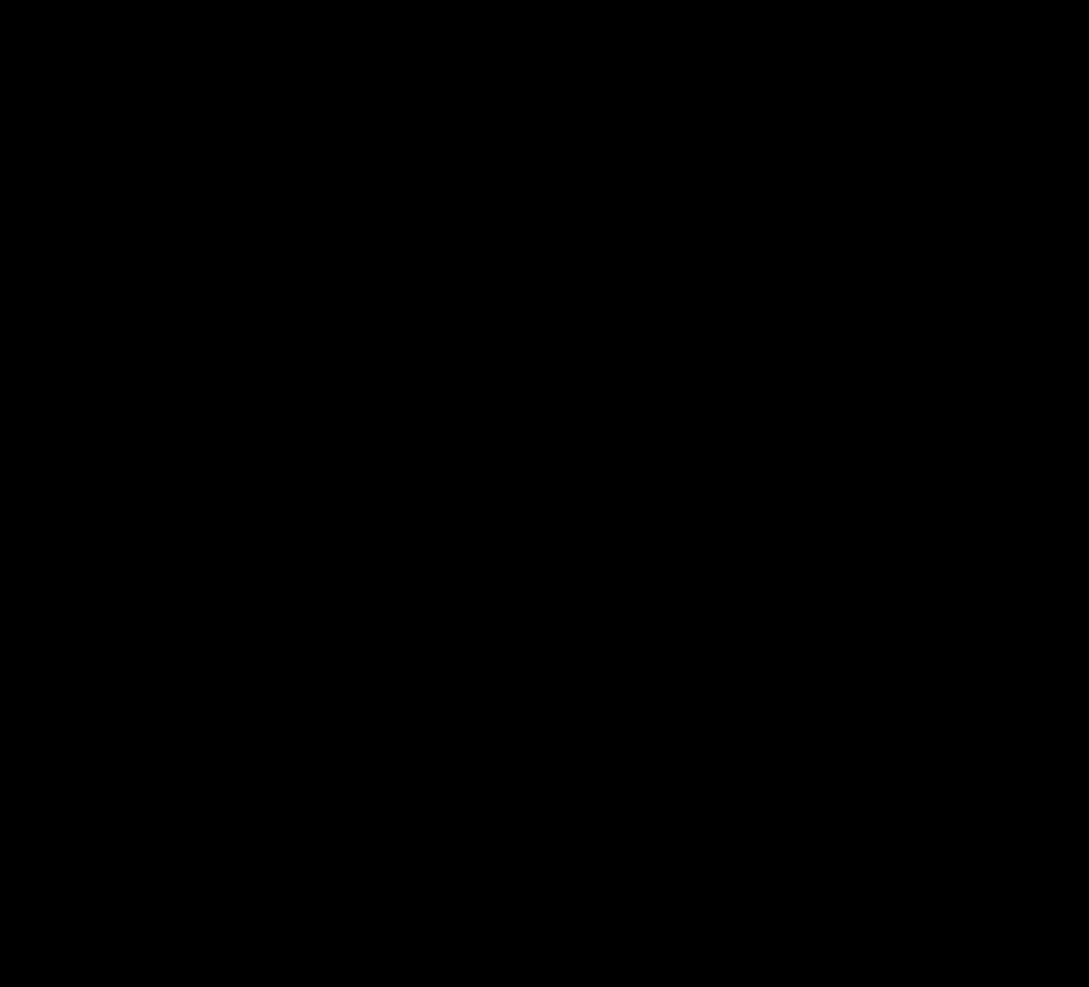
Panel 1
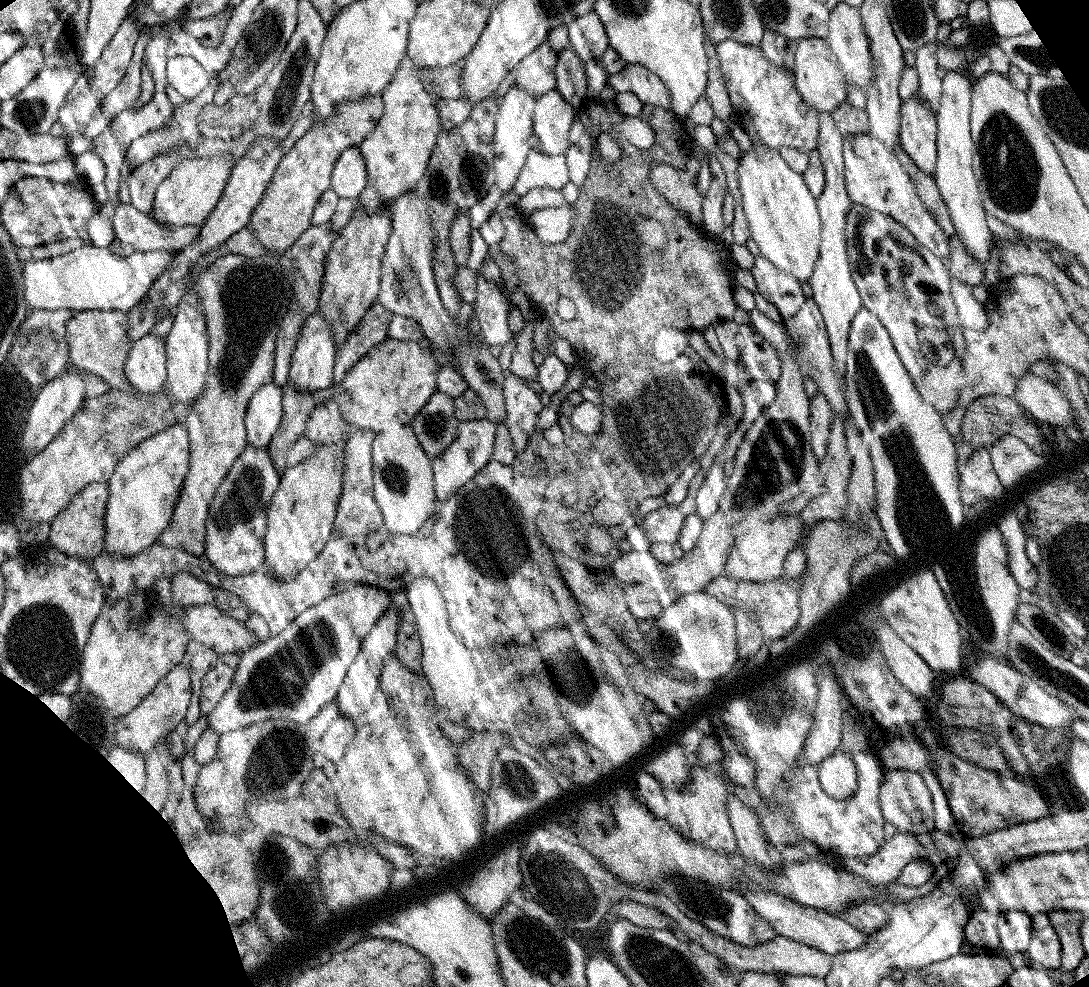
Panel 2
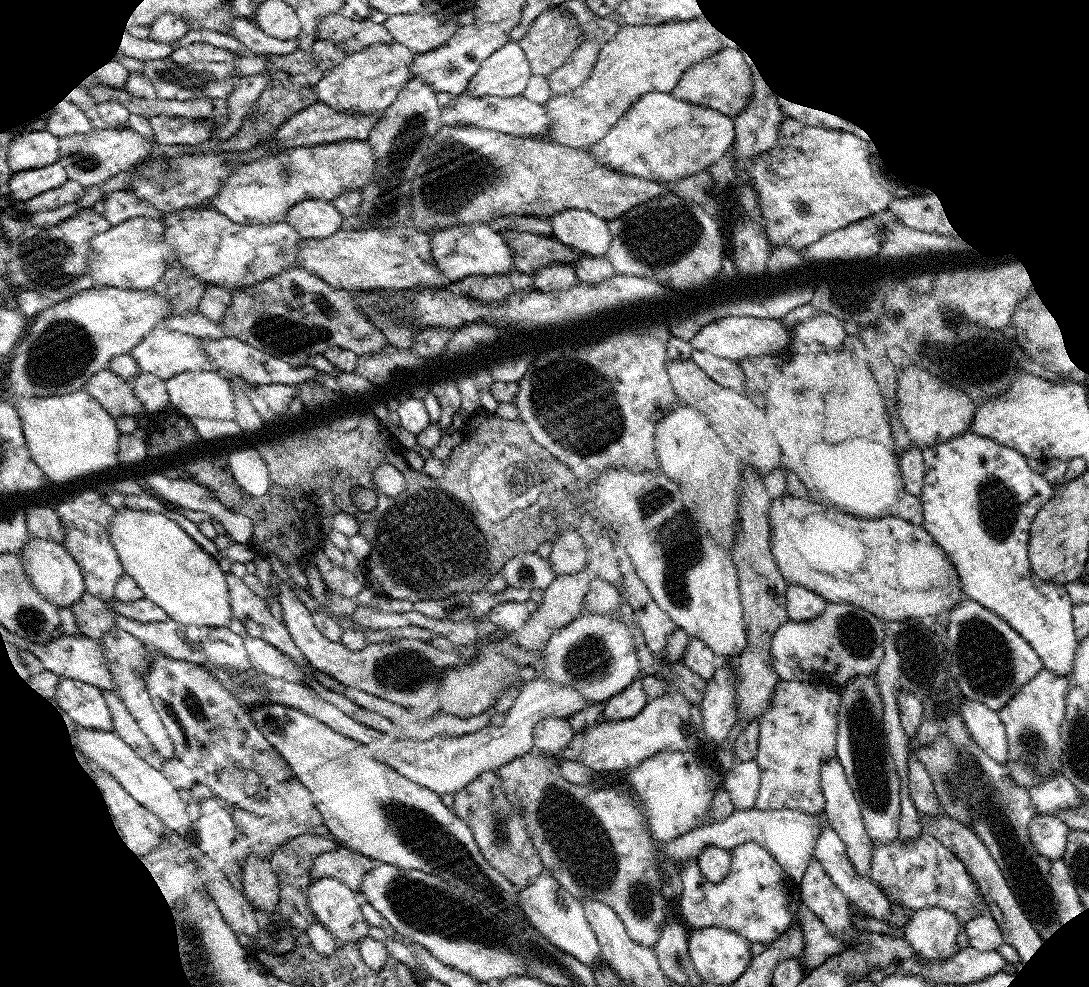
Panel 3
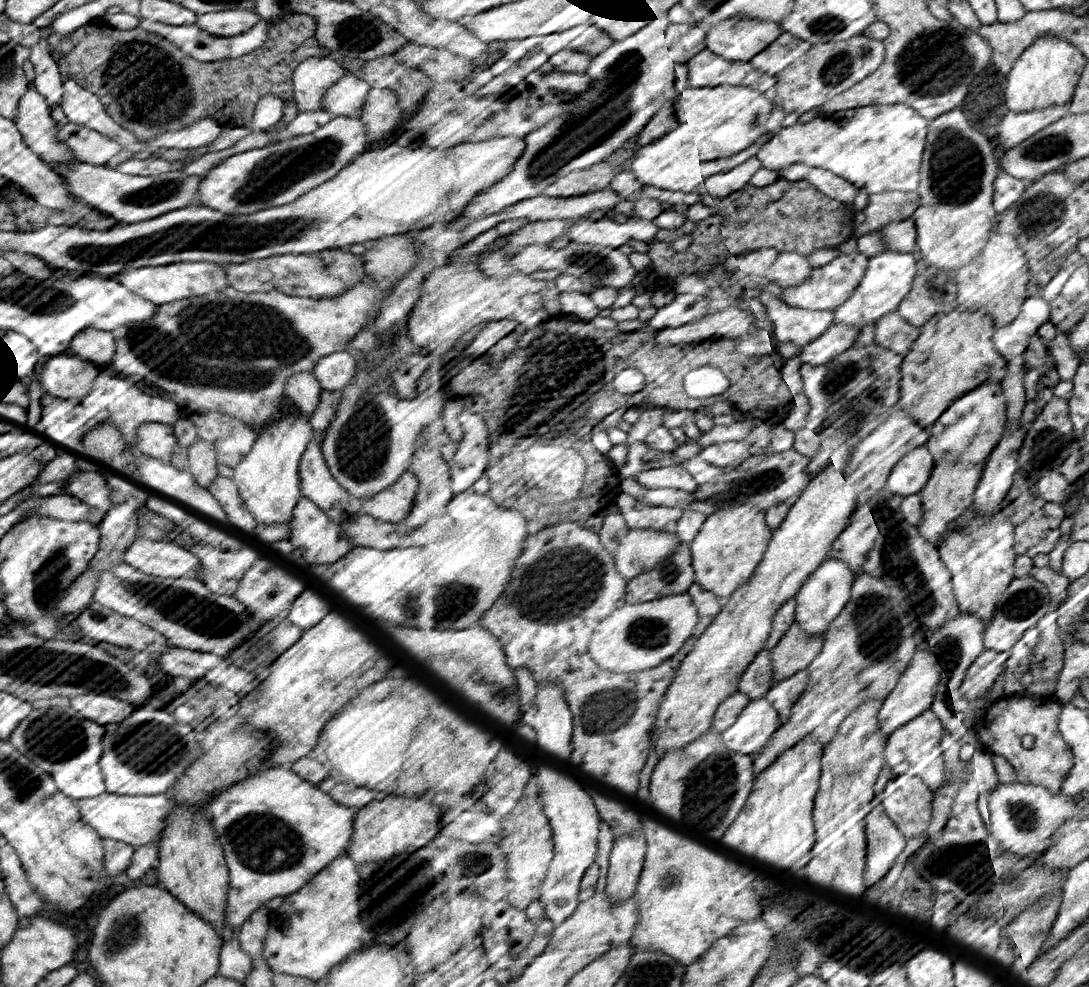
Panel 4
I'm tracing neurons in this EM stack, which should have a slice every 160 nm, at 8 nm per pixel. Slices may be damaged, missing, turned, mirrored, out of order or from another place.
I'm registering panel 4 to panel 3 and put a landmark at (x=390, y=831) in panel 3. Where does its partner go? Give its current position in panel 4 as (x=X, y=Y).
(x=365, y=189)

